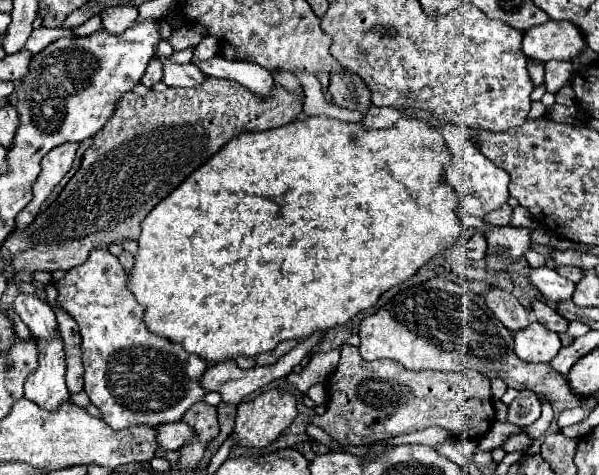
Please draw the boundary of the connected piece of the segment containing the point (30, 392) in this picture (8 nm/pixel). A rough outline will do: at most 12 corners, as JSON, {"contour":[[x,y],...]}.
{"contour":[[61,335],[37,339],[25,397],[55,411],[69,397]]}

